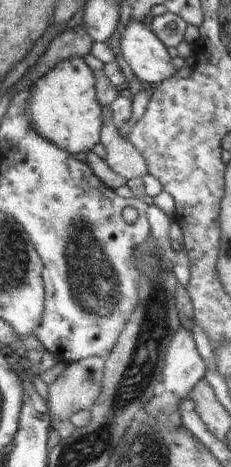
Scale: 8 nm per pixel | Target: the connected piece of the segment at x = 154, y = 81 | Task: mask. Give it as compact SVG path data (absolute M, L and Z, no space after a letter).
M130 18L121 32L119 50L134 75L147 86L154 87L171 75L177 75L167 47L141 19Z

